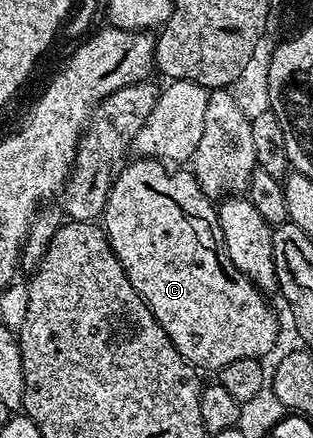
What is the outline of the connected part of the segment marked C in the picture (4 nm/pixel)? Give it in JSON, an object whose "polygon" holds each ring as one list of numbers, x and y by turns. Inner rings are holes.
{"polygon":[[142,157,140,159,133,159,133,162,131,161,114,176,113,185,109,188,109,198,105,204,105,212,103,214,105,238,115,251,115,255,121,260,127,279,131,279,131,287,135,287,135,291,139,291,139,295,147,303,149,310,155,315,159,327,163,327,163,331,167,331,171,343,175,343,179,355,183,355,183,359,187,359,189,364,198,370,210,369,210,371,216,371,222,369,227,363,235,363,235,359,251,359,252,357,265,359,265,356,272,351,273,344,277,341,277,317,273,314,272,307,265,302,268,301,266,294,258,289,256,283,246,273,226,264,223,260,225,249,211,247,211,245,225,245,223,241,203,241,203,255,193,255,193,241,197,241,195,235,193,235,193,217,211,217,211,210,215,208,214,202,205,195,193,173,188,168,170,167,166,162,158,161,151,157]]}

